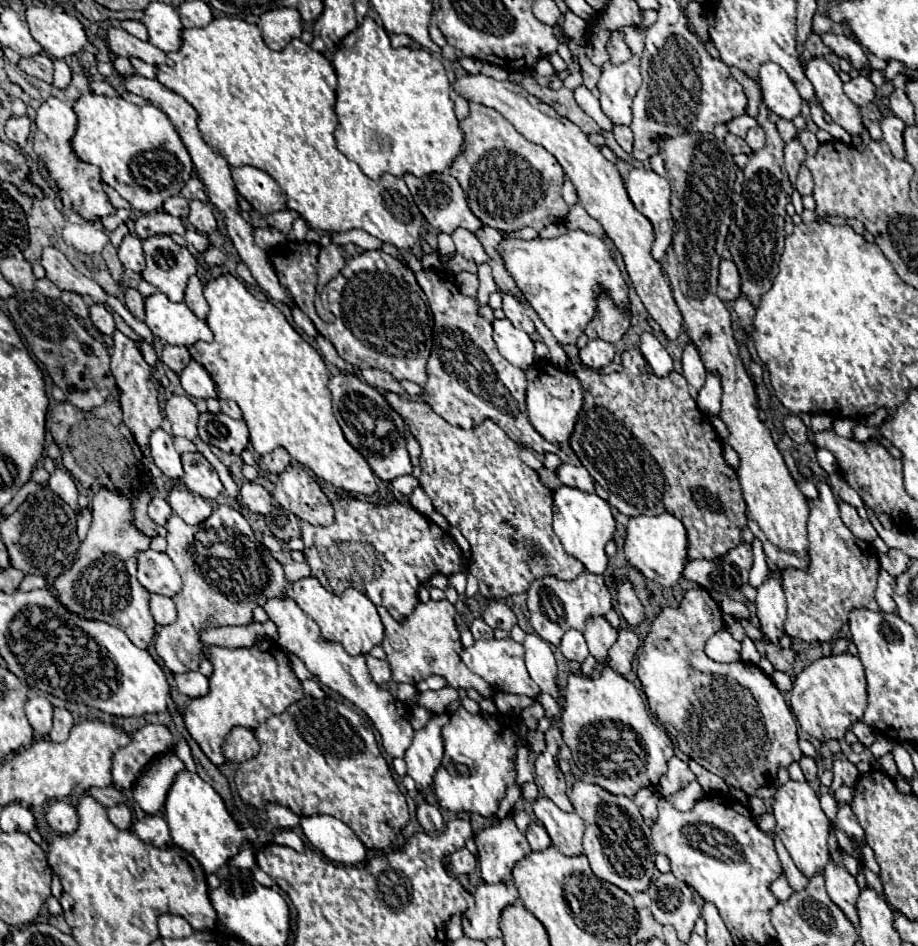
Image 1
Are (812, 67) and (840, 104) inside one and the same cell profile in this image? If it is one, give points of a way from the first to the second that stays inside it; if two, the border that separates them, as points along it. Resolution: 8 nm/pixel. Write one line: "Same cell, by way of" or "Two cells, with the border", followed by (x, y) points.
Same cell, by way of (835, 101)

